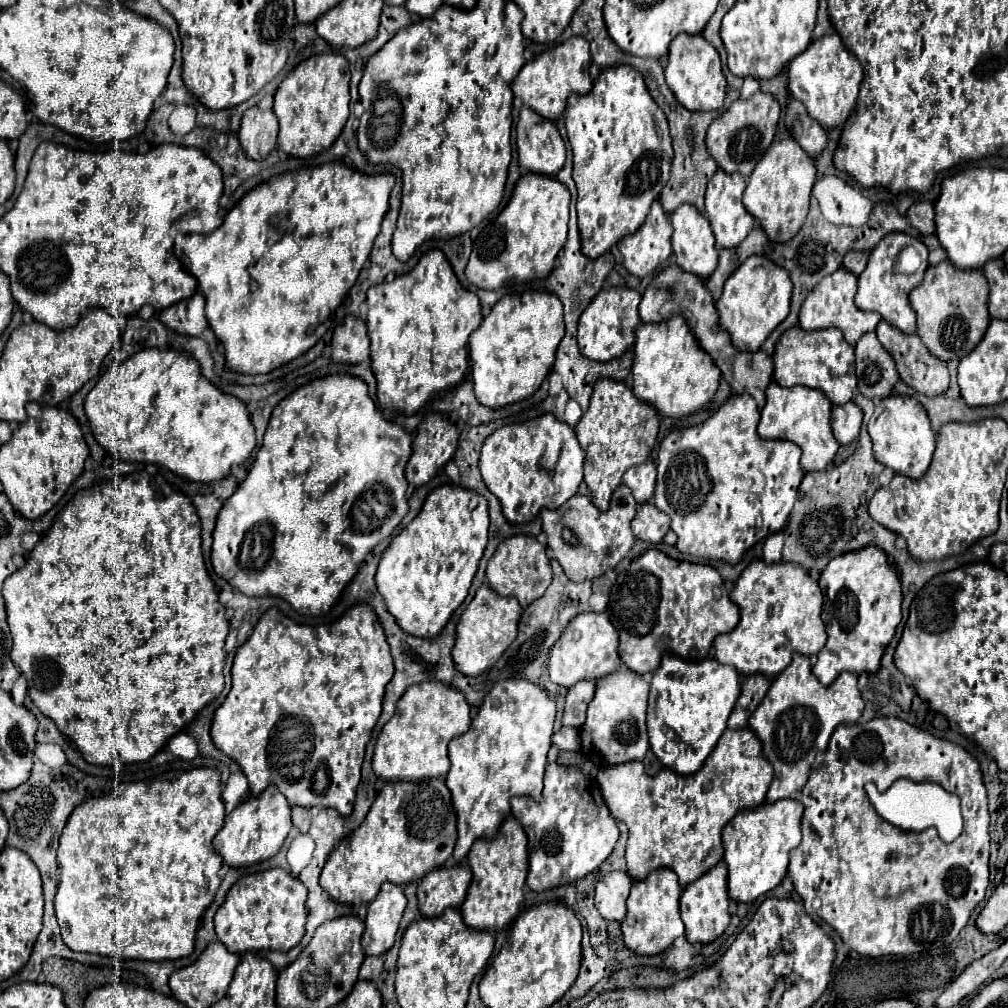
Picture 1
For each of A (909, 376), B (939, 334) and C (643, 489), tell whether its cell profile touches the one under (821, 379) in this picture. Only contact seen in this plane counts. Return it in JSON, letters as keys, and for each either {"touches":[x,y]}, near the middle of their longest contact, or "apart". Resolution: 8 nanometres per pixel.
{"A":"apart","B":"apart","C":"apart"}

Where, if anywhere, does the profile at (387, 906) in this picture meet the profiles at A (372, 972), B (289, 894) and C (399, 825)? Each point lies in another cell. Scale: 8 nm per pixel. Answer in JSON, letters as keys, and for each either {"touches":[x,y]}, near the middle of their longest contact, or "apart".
{"A":{"touches":[374,955]},"B":"apart","C":{"touches":[380,888]}}

